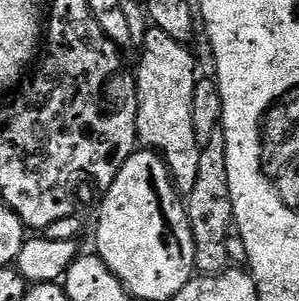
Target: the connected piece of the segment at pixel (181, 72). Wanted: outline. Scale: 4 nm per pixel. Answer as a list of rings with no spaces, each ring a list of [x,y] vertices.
[[[151,26],[150,32],[142,39],[142,60],[136,70],[136,98],[138,100],[138,143],[155,155],[161,155],[170,170],[174,188],[179,196],[192,193],[192,185],[196,185],[196,177],[200,170],[201,145],[196,141],[196,129],[192,129],[192,97],[194,87],[198,84],[199,72],[194,72],[194,55],[187,44],[176,41],[176,37],[168,37],[160,28]]]

